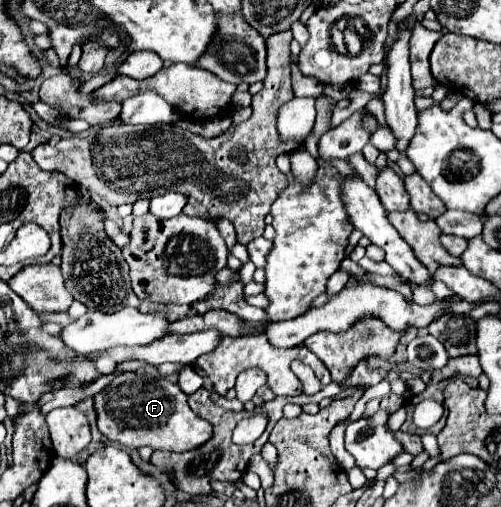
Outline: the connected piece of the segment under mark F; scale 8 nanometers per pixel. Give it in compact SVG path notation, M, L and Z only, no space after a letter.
M155 366L149 368L139 368L133 372L125 372L117 376L105 390L95 394L95 410L97 410L97 426L99 432L113 440L119 442L125 448L143 448L149 446L153 450L167 450L167 452L187 452L203 446L211 436L213 436L213 426L199 418L187 404L187 396L183 390L177 386L175 380L171 378L157 378Z

